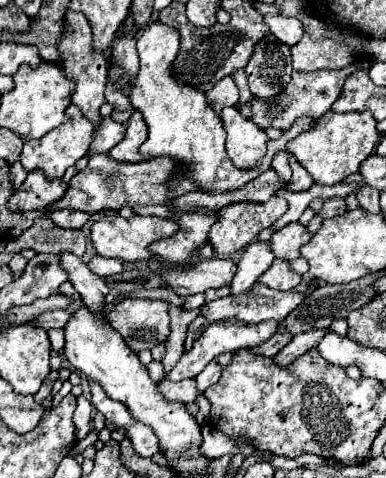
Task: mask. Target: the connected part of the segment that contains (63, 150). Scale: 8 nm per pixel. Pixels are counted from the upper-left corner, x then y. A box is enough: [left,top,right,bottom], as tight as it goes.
[21,104,93,180]

